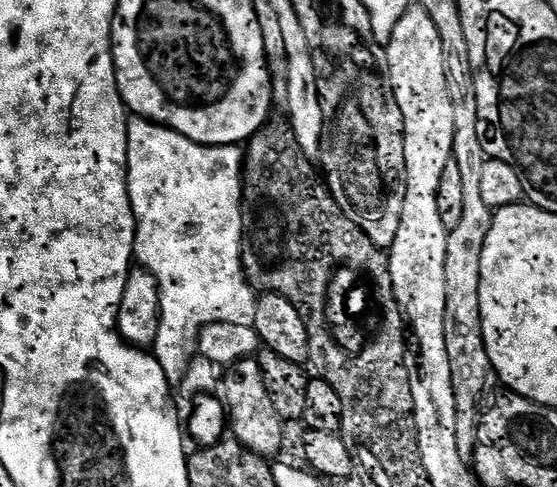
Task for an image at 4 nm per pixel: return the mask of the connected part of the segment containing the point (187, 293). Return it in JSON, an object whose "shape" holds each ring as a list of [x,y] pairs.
{"shape":[[[133,116],[128,122],[128,194],[132,210],[136,216],[136,248],[134,250],[135,260],[139,268],[149,269],[158,279],[160,288],[160,326],[156,336],[154,346],[154,355],[170,383],[179,383],[186,375],[187,367],[193,357],[198,353],[198,342],[201,329],[205,329],[210,323],[238,323],[242,327],[253,327],[255,323],[255,307],[257,303],[257,294],[251,285],[244,278],[244,271],[241,264],[241,241],[244,238],[244,211],[241,205],[244,199],[243,184],[228,185],[228,169],[236,171],[244,168],[245,150],[240,145],[199,145],[186,135],[178,131],[168,129],[165,125],[158,125],[154,121],[148,121],[145,117]]]}

